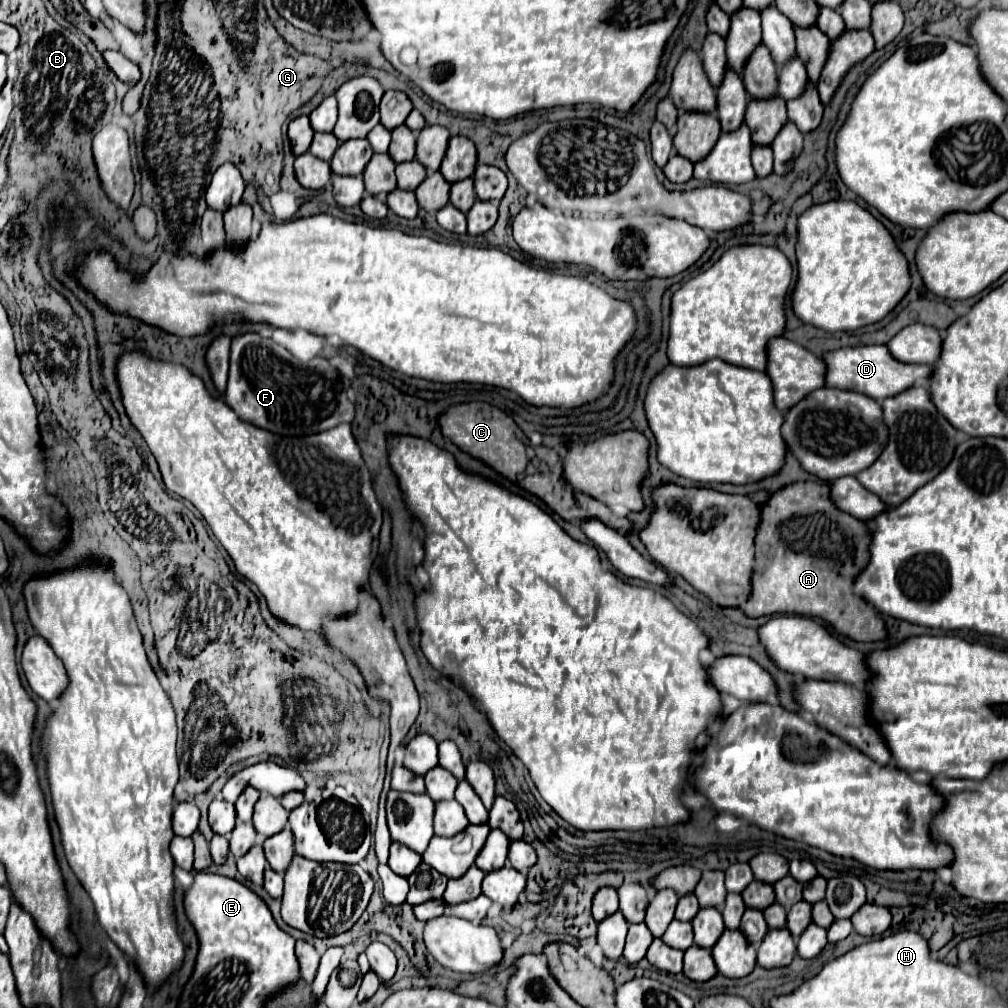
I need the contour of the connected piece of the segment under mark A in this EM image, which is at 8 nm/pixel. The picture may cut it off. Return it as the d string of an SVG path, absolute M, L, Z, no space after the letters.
M816 481L790 483L784 489L776 491L760 507L760 523L756 527L754 537L756 559L754 559L752 589L748 601L740 605L740 611L746 617L760 617L760 615L816 617L830 623L836 633L846 635L854 641L880 641L886 637L884 621L874 611L874 607L870 607L862 597L854 595L850 585L852 579L868 561L866 553L870 539L866 525L856 517L852 517L852 529L850 529L850 515L830 503L826 487L828 483L816 483Z

